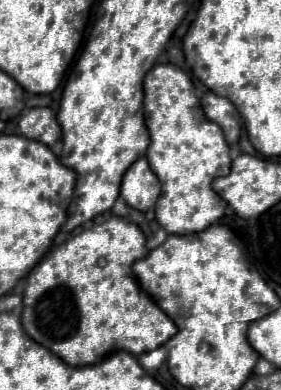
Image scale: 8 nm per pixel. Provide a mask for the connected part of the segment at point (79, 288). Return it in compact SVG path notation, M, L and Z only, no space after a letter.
M113 215L105 223L83 229L65 243L53 247L51 253L27 275L21 313L23 329L31 339L75 367L99 363L113 351L129 351L133 355L141 355L145 351L161 347L177 333L177 325L165 315L161 307L151 301L151 297L139 287L137 279L133 277L133 263L137 259L143 259L147 253L149 251L145 247L143 231L135 223L117 215Z

